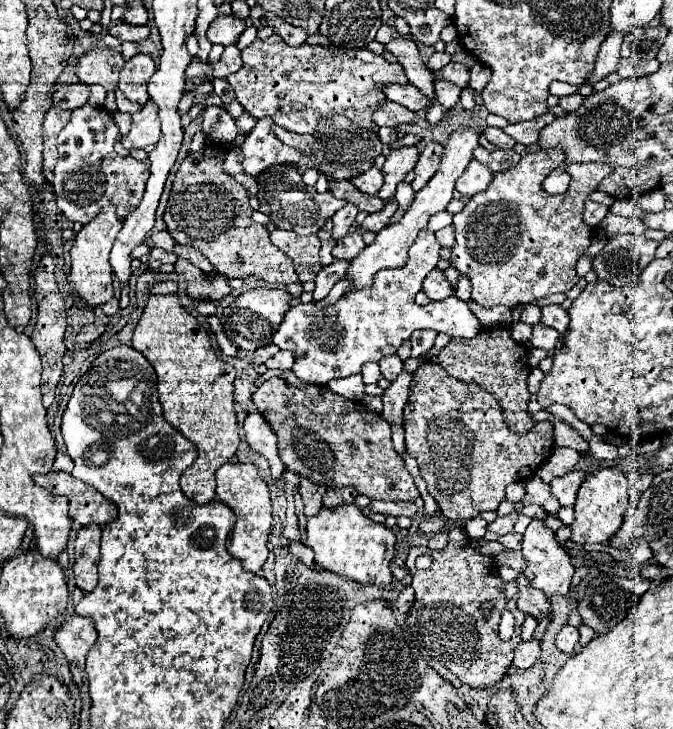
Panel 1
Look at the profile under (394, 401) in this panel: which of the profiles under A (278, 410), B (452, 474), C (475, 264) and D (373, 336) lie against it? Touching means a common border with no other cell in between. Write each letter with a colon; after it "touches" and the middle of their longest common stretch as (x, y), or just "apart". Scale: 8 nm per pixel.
A: touches (391, 435)
B: touches (403, 411)
C: apart
D: apart

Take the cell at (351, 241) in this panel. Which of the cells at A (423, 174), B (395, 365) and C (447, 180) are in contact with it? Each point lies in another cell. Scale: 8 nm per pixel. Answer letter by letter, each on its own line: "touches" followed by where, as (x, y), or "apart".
A: apart
B: apart
C: touches (358, 254)

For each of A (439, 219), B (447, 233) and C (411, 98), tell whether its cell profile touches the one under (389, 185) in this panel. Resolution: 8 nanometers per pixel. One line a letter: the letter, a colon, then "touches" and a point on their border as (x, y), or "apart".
A: apart
B: apart
C: apart

